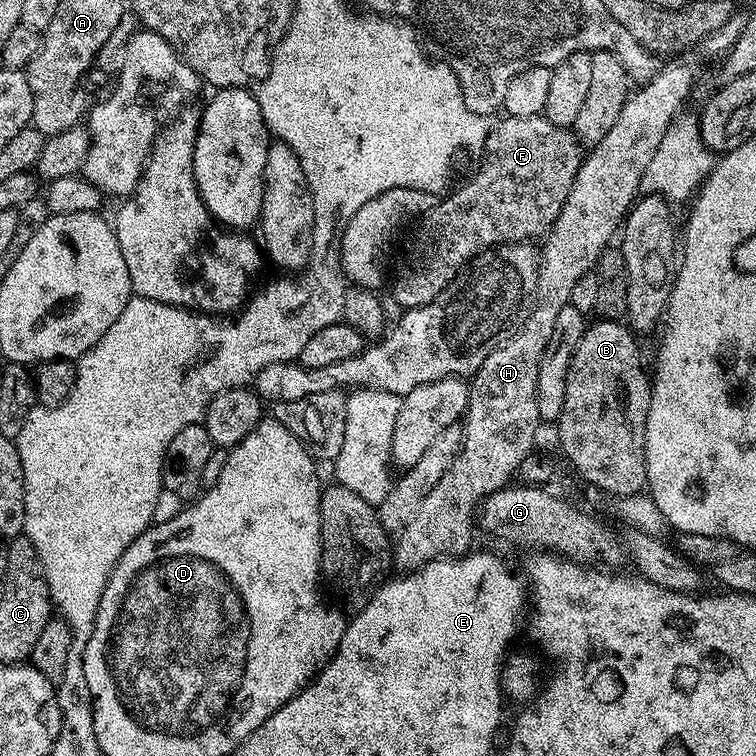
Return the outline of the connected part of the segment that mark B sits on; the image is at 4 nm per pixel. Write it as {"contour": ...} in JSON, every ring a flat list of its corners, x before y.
{"contour":[[603,318,589,323,582,334,582,342,570,358,570,370,566,374,566,398,562,402,560,448,564,456,576,467,576,472,588,484,609,492,612,498,638,496,647,489,648,467,646,466,646,414,650,410,652,381,644,373,640,361,640,348,636,345,637,333,619,320]]}

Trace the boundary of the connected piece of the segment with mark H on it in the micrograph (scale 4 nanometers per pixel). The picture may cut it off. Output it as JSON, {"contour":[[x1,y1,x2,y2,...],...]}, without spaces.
{"contour":[[688,58,669,59,654,79,639,85,629,95,626,106,622,106,622,114,618,114,618,122,614,122,613,128,606,133,606,138,591,145,589,152,592,153,585,160,583,157,574,178,574,186,570,186,566,206,562,206,562,214,558,214,558,218,552,223,543,241,544,248,539,249,538,290,536,301,530,310,530,318,526,318,526,322,506,343,492,351,486,362,482,362,480,369,471,377,468,411,462,417,464,441,461,443,460,453,458,458,454,458,454,466,450,466,450,470,442,474,438,486,434,486,434,490,426,494,418,514,414,514,414,518,410,518,408,525,398,534,394,544,394,564,397,569,400,567,400,570,415,570,441,557,455,558,465,555,473,547,472,535,478,532,480,503,490,494,509,487,519,473,522,462,533,455,536,431,542,427,538,414,538,362,546,350,546,342,550,342,550,334,554,334,554,322,558,319,562,306,569,304,568,299,578,278,593,271,604,249,613,243,618,229,623,225,624,217,641,195,640,183,646,166,650,166,654,154,658,154,658,146,662,146,662,138,666,138,670,122,681,115,683,108,680,107,687,102,688,95,692,92,692,83,696,80,695,62,684,59]]}

